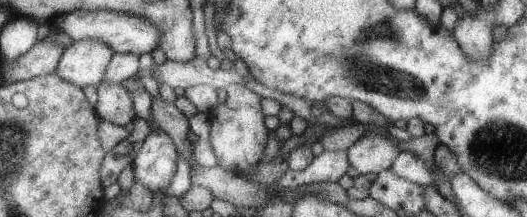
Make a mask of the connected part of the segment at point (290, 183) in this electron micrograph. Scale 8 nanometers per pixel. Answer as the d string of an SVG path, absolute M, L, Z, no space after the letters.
M321 142L311 146L314 160L310 166L302 171L290 169L284 173L277 184L285 189L295 189L302 185L311 185L316 182L335 183L346 174L350 163L348 149L329 151L325 150Z

